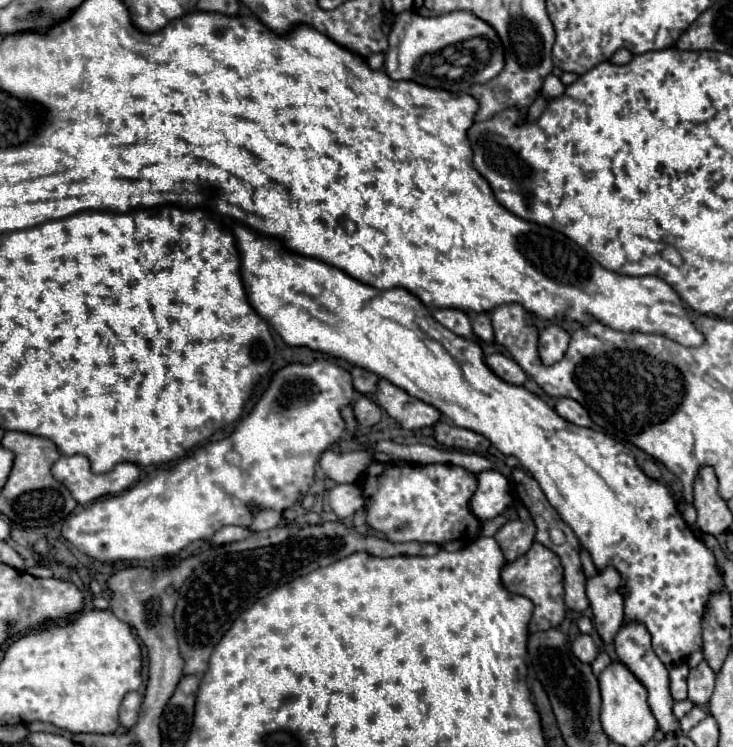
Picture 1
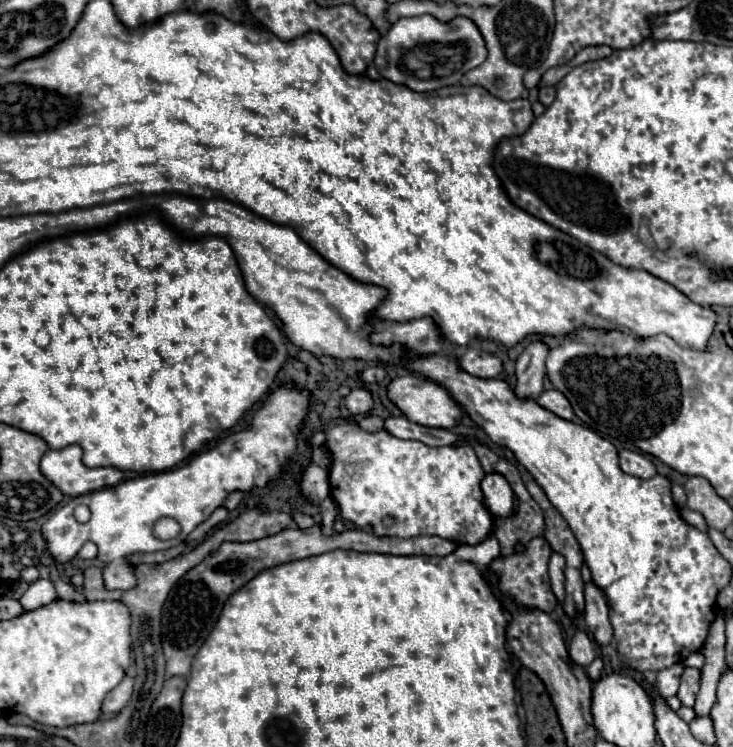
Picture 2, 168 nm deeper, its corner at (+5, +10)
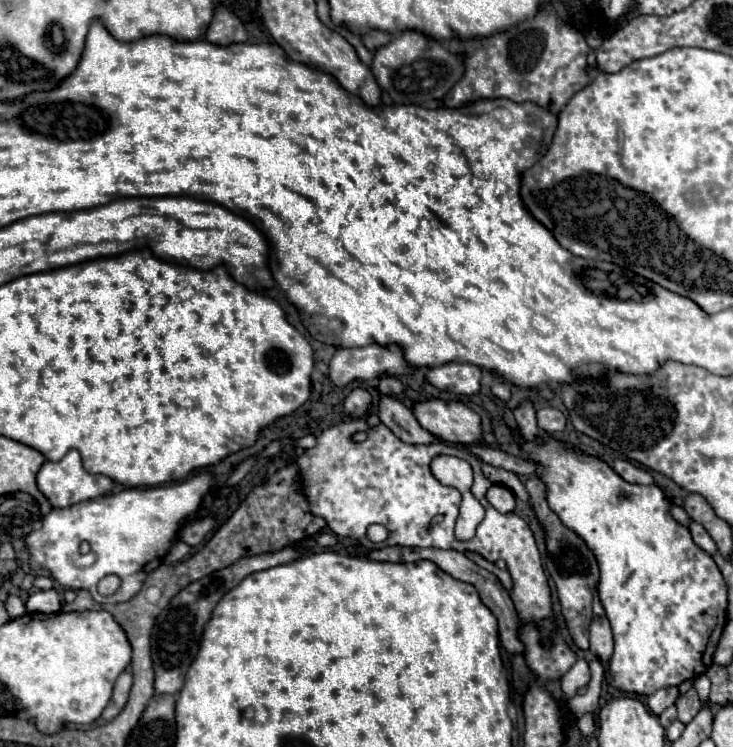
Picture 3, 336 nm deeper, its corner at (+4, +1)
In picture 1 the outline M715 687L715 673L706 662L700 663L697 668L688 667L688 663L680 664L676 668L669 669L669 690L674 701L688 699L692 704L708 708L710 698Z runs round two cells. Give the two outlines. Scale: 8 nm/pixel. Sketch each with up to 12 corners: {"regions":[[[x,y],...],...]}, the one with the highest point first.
{"regions":[[[706,662],[690,669],[687,699],[708,708],[715,673]],[[688,663],[669,669],[674,701],[687,699]]]}

